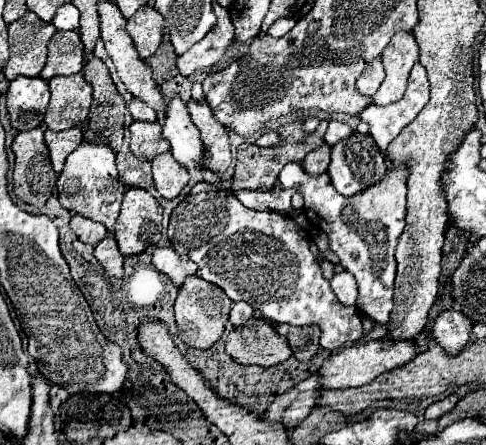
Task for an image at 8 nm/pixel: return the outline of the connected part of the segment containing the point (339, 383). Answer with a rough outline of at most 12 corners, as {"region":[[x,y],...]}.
{"region":[[367,341],[323,361],[321,389],[367,385],[417,355],[413,341]]}

